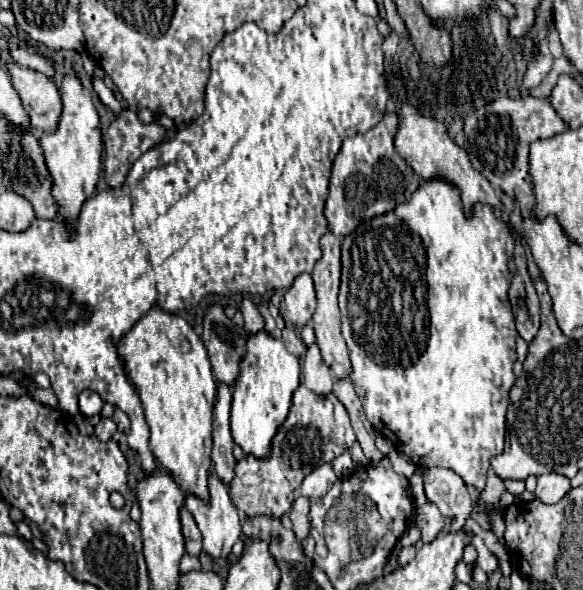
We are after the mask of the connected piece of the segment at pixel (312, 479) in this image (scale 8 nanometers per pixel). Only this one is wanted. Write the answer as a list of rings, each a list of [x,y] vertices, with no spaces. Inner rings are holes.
[[[323,464],[323,466],[315,468],[309,476],[305,476],[305,480],[301,484],[301,496],[307,496],[311,500],[323,498],[331,490],[331,484],[335,484],[335,480],[337,480],[337,476],[335,476],[331,464]]]

